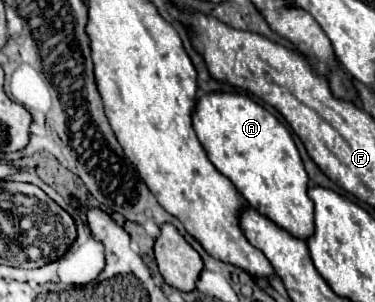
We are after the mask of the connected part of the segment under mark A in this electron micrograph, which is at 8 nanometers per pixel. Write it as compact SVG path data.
M220 92L198 100L192 122L210 162L220 174L232 180L254 210L294 238L308 240L314 234L314 204L308 196L310 180L290 132L274 114L250 96Z

